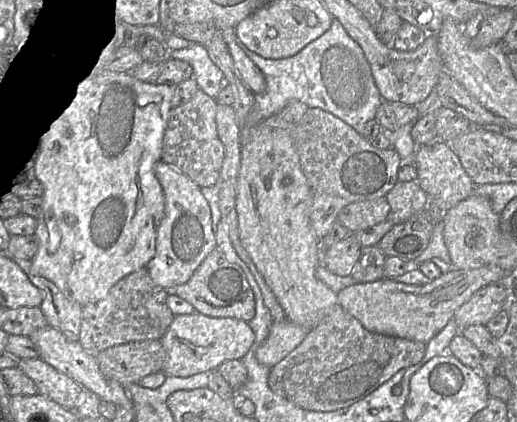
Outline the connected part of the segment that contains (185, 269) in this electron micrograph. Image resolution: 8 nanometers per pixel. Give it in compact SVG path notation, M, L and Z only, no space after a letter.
M162 160L155 164L154 172L163 189L165 215L157 230L155 255L146 269L155 284L171 290L191 278L205 257L216 248L216 237L212 229L211 209L201 188Z

